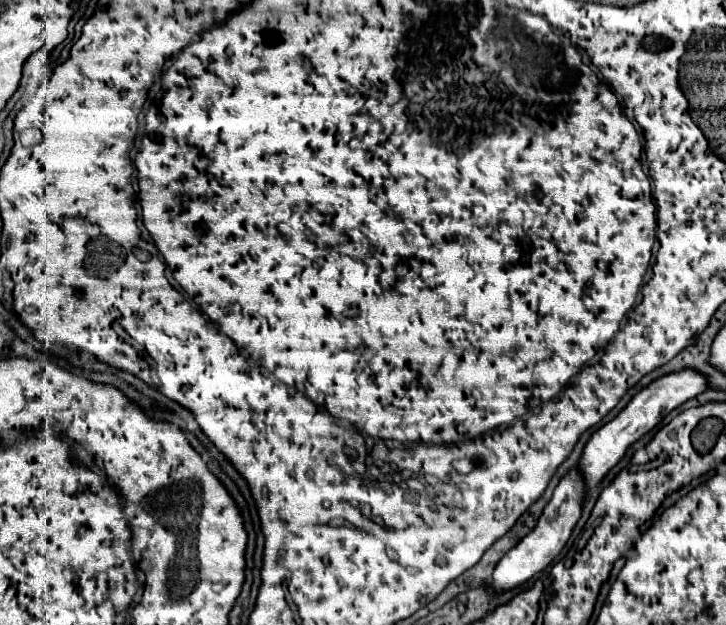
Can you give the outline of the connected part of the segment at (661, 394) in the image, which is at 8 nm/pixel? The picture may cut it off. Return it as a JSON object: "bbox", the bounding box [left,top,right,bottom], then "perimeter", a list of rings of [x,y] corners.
{"bbox":[579,368,707,488],"perimeter":[[[681,368],[677,372],[671,372],[671,374],[665,374],[665,376],[659,376],[655,378],[653,382],[649,382],[643,390],[639,390],[631,402],[607,424],[603,424],[593,436],[591,440],[587,442],[585,450],[583,450],[583,456],[579,460],[579,466],[581,466],[581,472],[585,474],[585,482],[587,482],[587,488],[593,488],[601,482],[601,478],[623,458],[625,450],[629,448],[629,444],[637,442],[643,434],[647,434],[665,414],[669,414],[673,408],[677,408],[679,404],[687,402],[689,398],[701,394],[707,390],[707,376],[701,374],[699,370],[695,368]]]}

